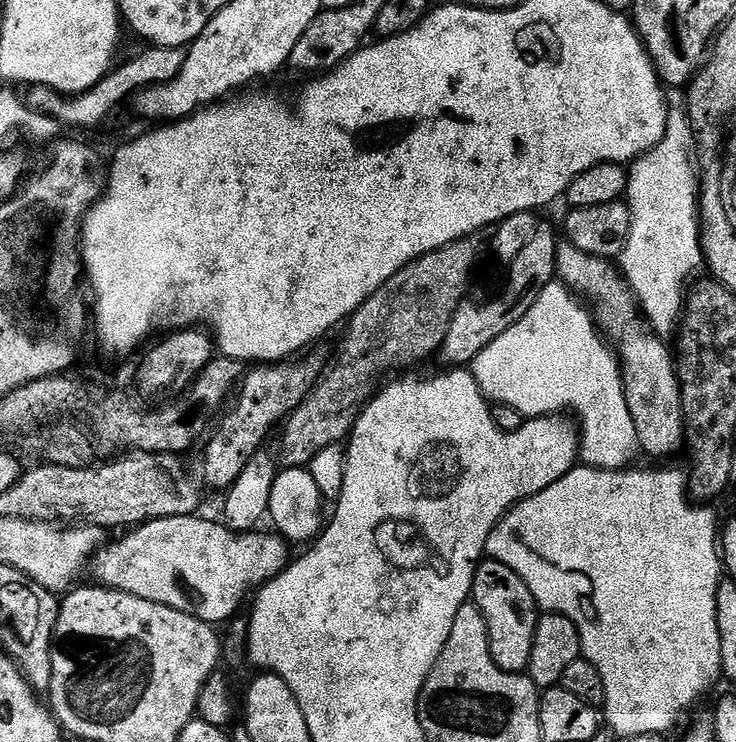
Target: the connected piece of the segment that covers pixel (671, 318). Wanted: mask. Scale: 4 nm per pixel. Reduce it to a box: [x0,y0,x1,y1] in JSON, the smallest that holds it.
[618,91,705,338]

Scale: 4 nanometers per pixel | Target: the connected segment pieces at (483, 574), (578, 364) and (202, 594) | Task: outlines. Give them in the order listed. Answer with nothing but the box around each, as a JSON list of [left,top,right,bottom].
[[470,558,538,673],[470,284,638,470],[94,514,290,626]]

